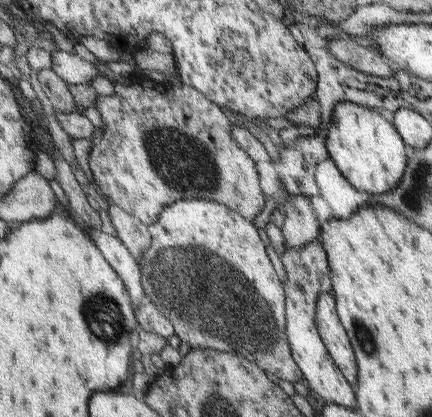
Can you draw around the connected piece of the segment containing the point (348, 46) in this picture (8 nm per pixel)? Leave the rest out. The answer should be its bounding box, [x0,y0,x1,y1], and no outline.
[327,36,394,77]

